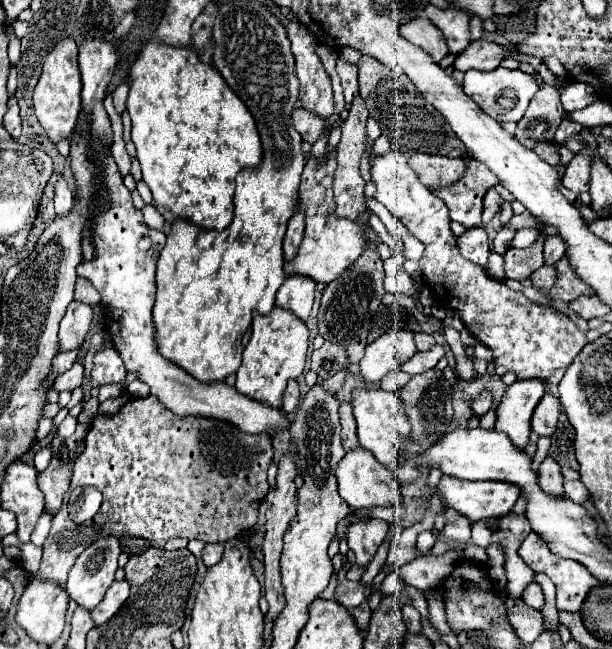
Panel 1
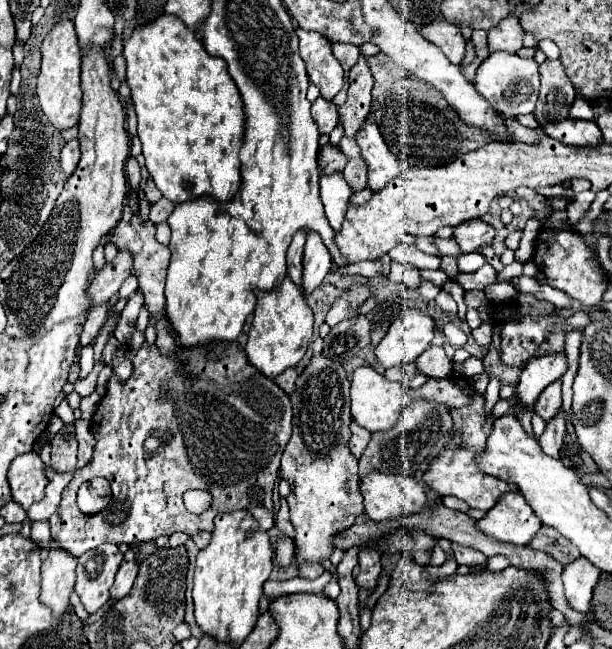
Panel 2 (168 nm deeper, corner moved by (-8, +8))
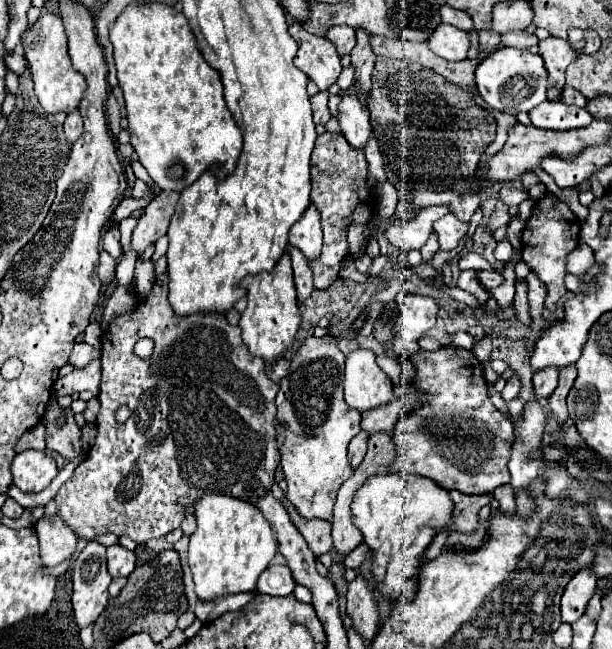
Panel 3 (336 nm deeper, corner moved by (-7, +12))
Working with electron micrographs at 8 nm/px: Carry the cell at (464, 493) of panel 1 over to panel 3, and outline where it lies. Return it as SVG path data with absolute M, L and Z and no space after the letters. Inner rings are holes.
M444 346L436 352L420 350L416 356L406 360L416 370L414 386L426 392L426 404L414 412L404 412L396 426L396 444L398 458L392 464L392 472L406 472L416 476L426 476L436 480L446 490L460 490L462 494L490 494L494 488L510 482L510 450L514 444L514 426L512 422L490 402L486 392L486 380L482 364L474 358L470 350L456 346Z

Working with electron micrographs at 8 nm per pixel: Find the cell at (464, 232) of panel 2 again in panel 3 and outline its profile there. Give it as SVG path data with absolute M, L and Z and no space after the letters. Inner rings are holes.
M446 214L434 222L434 230L440 240L440 250L454 250L460 244L460 240L468 236L470 222L462 222L454 214Z

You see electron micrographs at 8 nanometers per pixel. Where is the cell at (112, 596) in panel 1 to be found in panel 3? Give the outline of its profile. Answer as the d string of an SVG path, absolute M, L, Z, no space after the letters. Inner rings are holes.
M120 544L108 548L108 572L112 578L128 578L136 568L134 552L122 548Z

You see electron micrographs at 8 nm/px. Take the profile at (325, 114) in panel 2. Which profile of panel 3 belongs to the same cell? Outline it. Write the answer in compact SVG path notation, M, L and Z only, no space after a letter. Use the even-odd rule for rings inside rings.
M318 92L318 94L314 94L310 98L312 112L314 112L314 122L316 124L326 124L332 118L330 108L328 108L328 96L330 96L328 92Z

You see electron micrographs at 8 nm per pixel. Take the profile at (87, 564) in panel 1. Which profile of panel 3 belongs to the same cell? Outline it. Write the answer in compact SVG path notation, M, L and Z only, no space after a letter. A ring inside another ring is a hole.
M88 542L78 554L72 568L72 608L78 626L92 624L108 604L108 584L112 582L106 568L106 546Z

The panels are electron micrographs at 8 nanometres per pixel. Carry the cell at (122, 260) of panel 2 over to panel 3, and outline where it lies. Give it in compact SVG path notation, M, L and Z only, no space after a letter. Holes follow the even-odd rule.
M160 192L148 206L144 216L138 220L134 232L132 232L132 248L138 254L146 250L146 246L154 244L160 236L166 234L170 216L174 212L174 206L178 202L178 192Z

